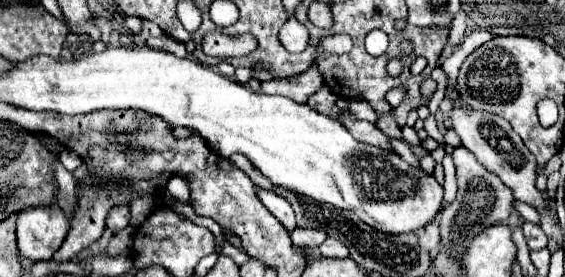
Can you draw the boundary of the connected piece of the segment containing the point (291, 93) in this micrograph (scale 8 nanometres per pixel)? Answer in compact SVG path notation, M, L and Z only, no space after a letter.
M313 62L311 68L301 72L299 76L275 78L275 80L269 80L269 82L261 82L259 92L263 92L263 94L281 94L281 96L287 96L287 98L303 104L303 102L307 102L307 98L315 90L319 90L319 86L323 86L323 76L317 68L317 64Z

